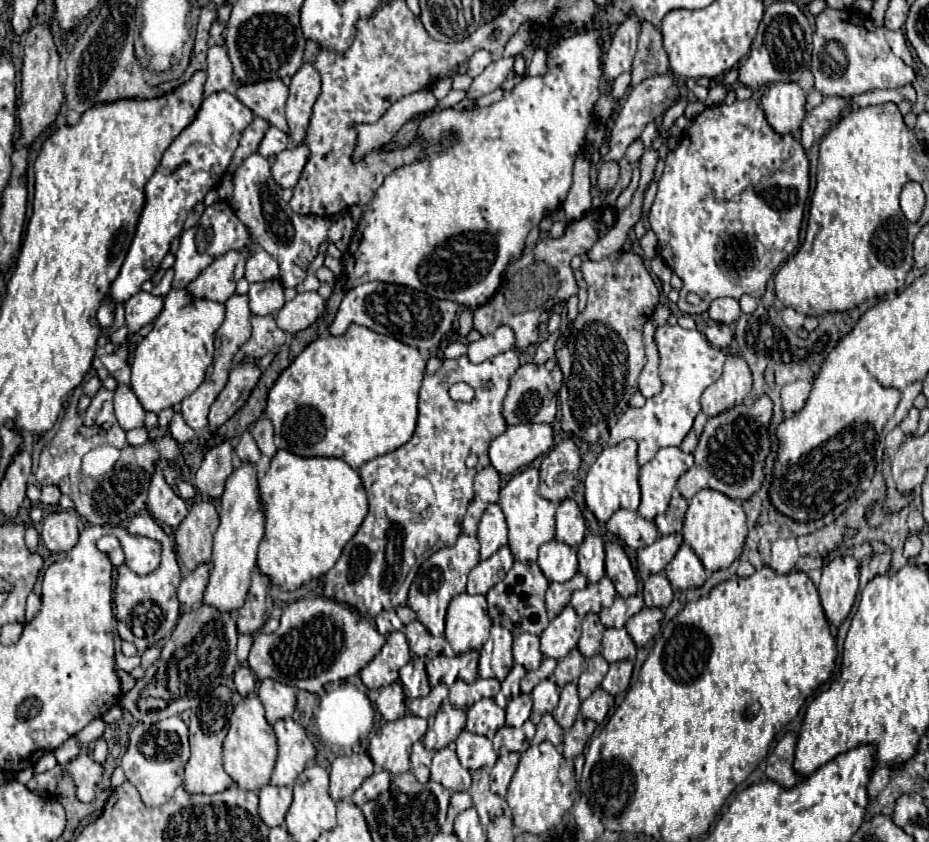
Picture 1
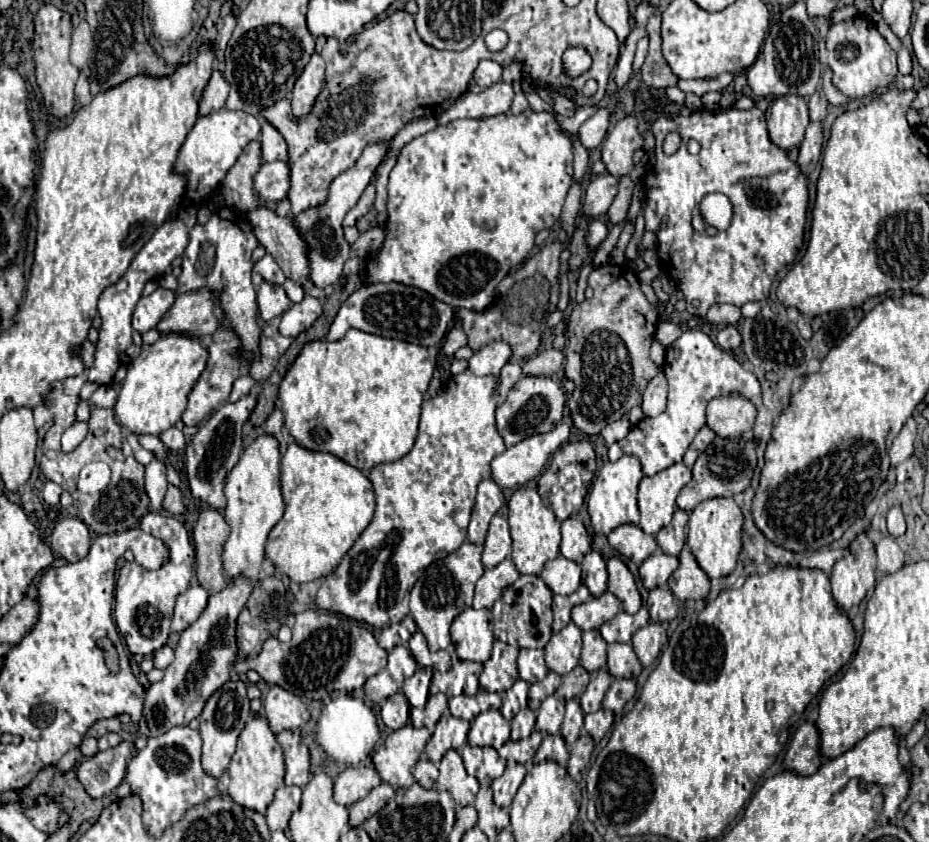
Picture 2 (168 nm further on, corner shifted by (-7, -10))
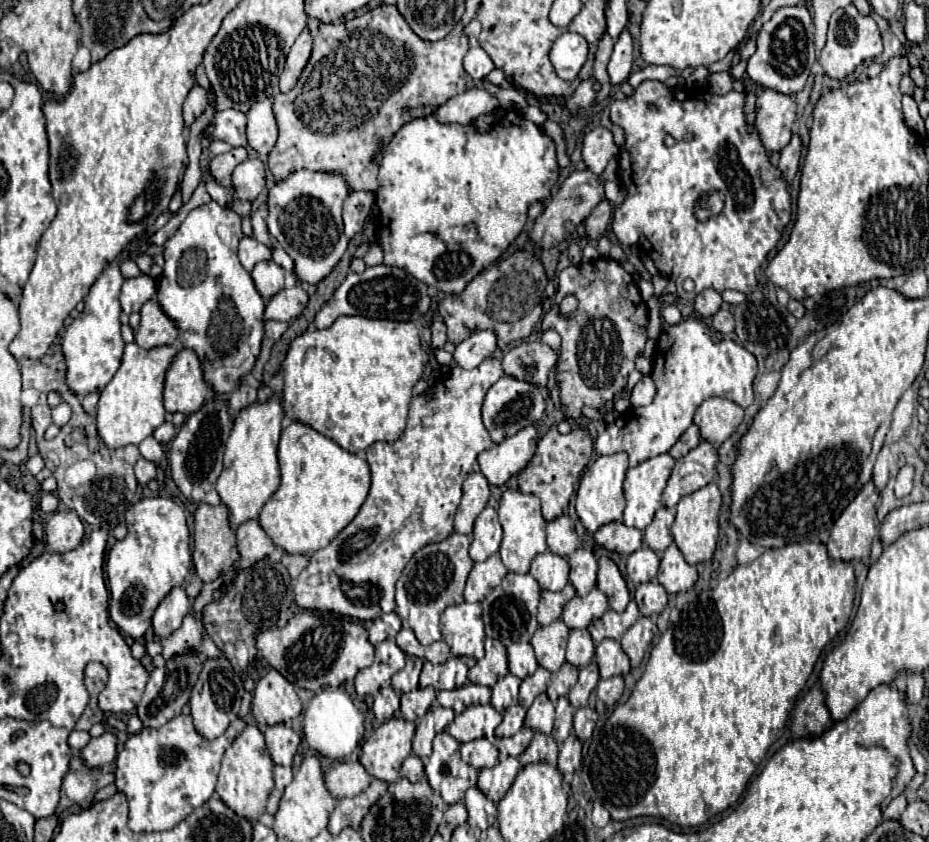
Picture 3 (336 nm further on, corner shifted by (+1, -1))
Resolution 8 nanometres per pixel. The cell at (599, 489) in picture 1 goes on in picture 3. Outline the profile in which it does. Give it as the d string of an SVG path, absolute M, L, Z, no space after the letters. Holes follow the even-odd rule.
M625 453L597 457L597 461L591 467L587 467L587 471L583 473L577 495L575 495L575 511L577 511L583 527L589 533L595 533L601 525L623 519L623 509L625 509L623 479L625 479L625 473L627 473L627 467L629 467L627 461L629 459L627 459Z

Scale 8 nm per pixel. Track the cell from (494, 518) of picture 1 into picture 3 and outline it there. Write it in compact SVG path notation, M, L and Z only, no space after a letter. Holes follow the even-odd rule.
M485 507L475 519L471 559L485 561L489 555L497 553L499 543L501 543L501 525L497 521L497 511L493 507Z

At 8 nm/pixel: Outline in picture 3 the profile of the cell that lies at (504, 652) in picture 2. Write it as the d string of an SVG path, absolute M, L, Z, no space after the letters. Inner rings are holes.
M487 639L485 657L479 659L475 663L475 667L469 669L469 679L471 679L471 683L493 687L505 675L507 675L505 645L495 639Z

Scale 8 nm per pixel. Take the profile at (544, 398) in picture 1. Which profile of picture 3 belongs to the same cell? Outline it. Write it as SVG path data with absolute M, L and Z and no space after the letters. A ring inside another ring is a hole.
M503 375L495 385L491 385L491 389L485 395L485 403L483 403L483 423L491 439L495 443L501 443L503 439L515 435L523 427L539 421L545 413L545 395L547 395L545 389L539 389L531 383L523 383L509 375Z

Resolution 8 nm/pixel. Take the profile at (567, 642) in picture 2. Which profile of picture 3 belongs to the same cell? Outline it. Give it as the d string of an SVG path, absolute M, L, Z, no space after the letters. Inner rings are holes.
M557 619L547 627L539 627L531 639L537 663L547 671L557 673L559 667L565 663L567 639L569 639L569 629L561 619Z

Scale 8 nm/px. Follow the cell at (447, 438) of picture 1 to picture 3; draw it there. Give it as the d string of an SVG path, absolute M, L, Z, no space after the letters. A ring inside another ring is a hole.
M495 357L485 359L471 371L455 367L451 377L429 389L431 393L423 393L411 401L407 427L397 441L377 441L367 449L367 463L371 467L369 495L357 517L327 547L311 553L309 565L295 579L295 603L301 609L331 611L359 621L373 621L395 609L395 583L405 563L421 547L451 535L453 515L461 501L461 485L469 473L479 469L477 455L495 445L481 421L481 405L487 389L501 377L501 359Z

